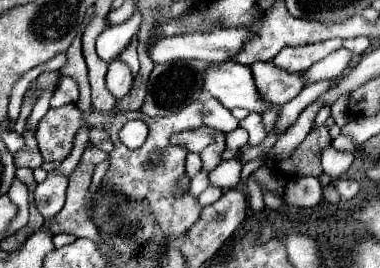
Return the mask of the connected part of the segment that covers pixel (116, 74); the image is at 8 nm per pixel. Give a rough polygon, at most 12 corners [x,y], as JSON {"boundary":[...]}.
{"boundary":[[113,60],[107,88],[119,100],[131,90],[133,76],[125,62]]}

